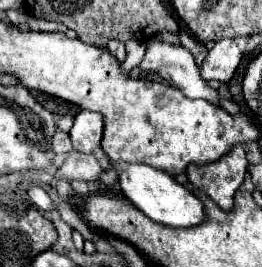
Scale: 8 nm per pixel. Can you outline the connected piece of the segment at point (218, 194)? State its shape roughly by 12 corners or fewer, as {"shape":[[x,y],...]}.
{"shape":[[242,145],[210,165],[188,165],[188,183],[228,211],[246,177]]}

